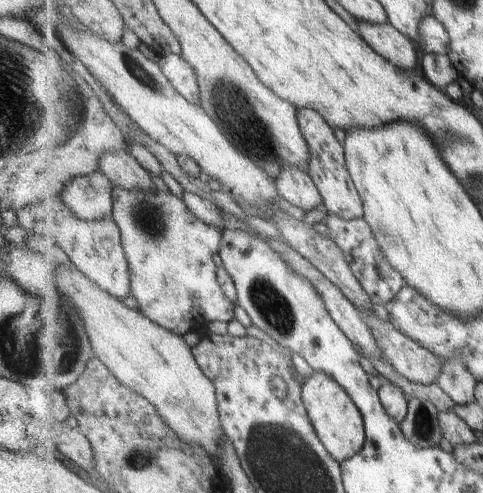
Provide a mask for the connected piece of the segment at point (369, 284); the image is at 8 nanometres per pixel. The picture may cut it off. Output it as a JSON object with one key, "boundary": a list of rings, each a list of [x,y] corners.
{"boundary":[[[328,212],[324,223],[330,231],[329,237],[341,246],[347,264],[351,266],[351,270],[359,280],[359,284],[369,294],[370,300],[384,306],[389,304],[399,294],[400,289],[403,289],[407,280],[383,254],[383,248],[381,248],[377,236],[375,236],[371,224],[364,217],[347,220],[330,212]]]}

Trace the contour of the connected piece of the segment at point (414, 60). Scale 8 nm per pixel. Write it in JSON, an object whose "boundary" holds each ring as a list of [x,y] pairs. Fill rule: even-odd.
{"boundary":[[[358,22],[358,27],[360,35],[371,45],[371,48],[387,57],[387,60],[390,60],[395,66],[408,71],[417,68],[417,64],[419,64],[417,44],[394,24]]]}

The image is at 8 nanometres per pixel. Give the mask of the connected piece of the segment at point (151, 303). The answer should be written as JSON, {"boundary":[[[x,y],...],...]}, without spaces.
{"boundary":[[[114,188],[114,220],[120,227],[123,245],[131,266],[132,296],[141,312],[153,323],[184,336],[192,329],[203,329],[203,322],[235,319],[235,305],[223,292],[217,278],[215,254],[223,248],[223,229],[200,220],[187,207],[184,200],[172,192],[131,192],[127,188]]]}

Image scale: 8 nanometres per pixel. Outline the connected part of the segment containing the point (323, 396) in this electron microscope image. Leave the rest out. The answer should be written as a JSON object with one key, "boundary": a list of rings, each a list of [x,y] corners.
{"boundary":[[[313,371],[304,381],[302,398],[318,438],[339,463],[362,451],[367,443],[365,420],[358,405],[335,378],[323,372]]]}

